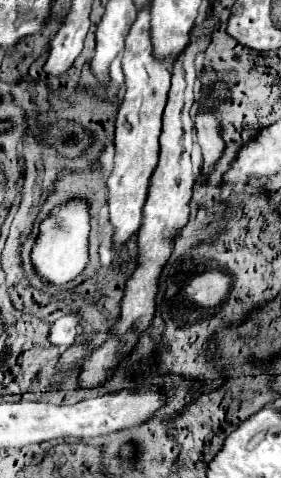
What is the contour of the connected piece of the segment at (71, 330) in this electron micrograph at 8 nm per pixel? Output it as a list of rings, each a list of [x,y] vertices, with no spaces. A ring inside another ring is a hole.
[[[75,316],[59,318],[49,330],[49,342],[59,350],[69,348],[77,338],[77,326],[79,326],[79,318]]]

